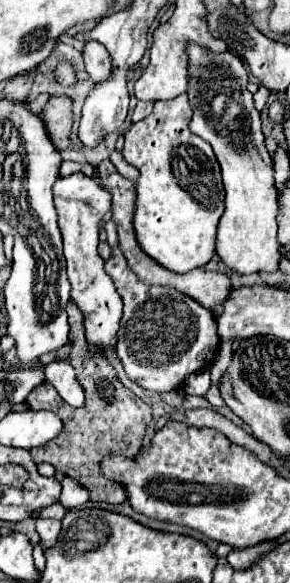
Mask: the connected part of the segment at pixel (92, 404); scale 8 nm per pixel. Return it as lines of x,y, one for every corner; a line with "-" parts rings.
69,301
67,307
67,317
69,317
69,341
73,343
71,353
69,353
69,363
77,371
77,381
81,383
85,391
85,405
75,409
67,405
53,385
47,381
37,385
29,395
27,395
27,407
31,411
51,411
59,415
63,421
61,433
51,439
51,443
45,443
43,447
35,447
31,451
31,457
35,463
47,461
51,463
57,471
63,475
75,479
81,487
89,491
89,501
107,501
113,505
119,505
125,501
125,493
117,483
111,483
109,479
103,479
99,471
99,459
107,453
121,453
127,457
133,457
141,451
143,435
147,425
151,423
151,407
145,405
141,399
137,399
115,375
115,369
109,365
109,361
95,349
89,347
87,337
85,337
85,327
83,327
83,313
81,309

